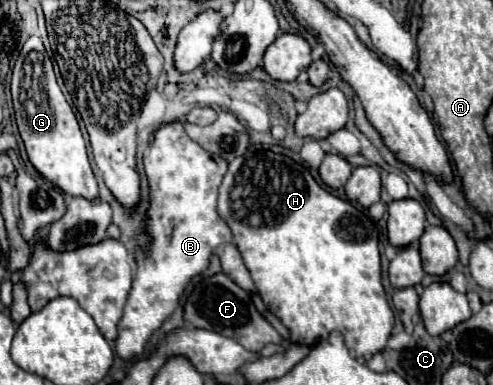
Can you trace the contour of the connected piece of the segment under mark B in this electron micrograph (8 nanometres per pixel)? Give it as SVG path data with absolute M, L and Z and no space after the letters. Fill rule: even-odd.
M171 122L155 132L143 166L151 188L149 230L153 244L149 252L137 252L137 276L115 340L115 354L123 360L143 354L151 334L177 308L187 282L209 266L209 258L219 244L231 242L231 230L217 214L217 188L227 172L227 162L221 156L205 152L185 134L181 122Z

